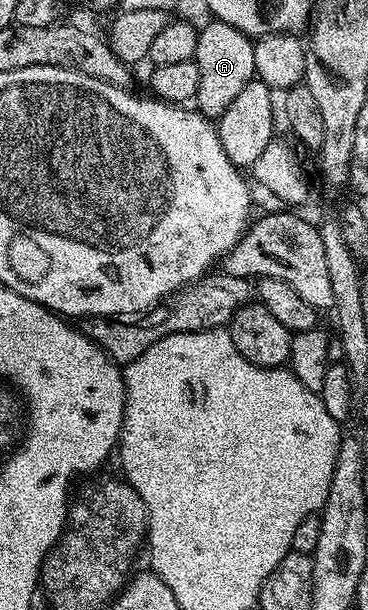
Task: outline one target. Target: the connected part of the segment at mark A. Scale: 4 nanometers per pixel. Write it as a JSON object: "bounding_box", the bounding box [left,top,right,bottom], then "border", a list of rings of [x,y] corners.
{"bounding_box":[194,21,256,117],"border":[[[208,21],[199,28],[194,62],[198,65],[200,76],[194,107],[201,115],[219,117],[230,105],[230,101],[234,101],[234,97],[238,97],[238,93],[242,93],[242,89],[253,82],[256,66],[252,44],[253,40],[234,29],[234,25]]]}

